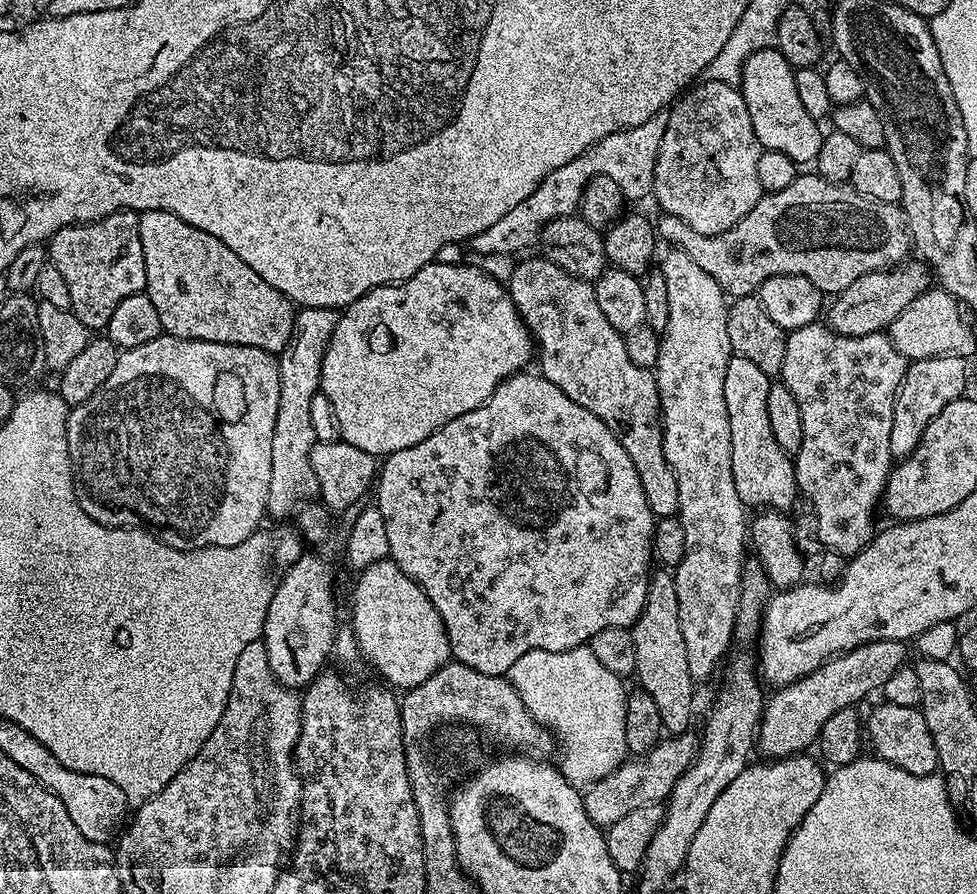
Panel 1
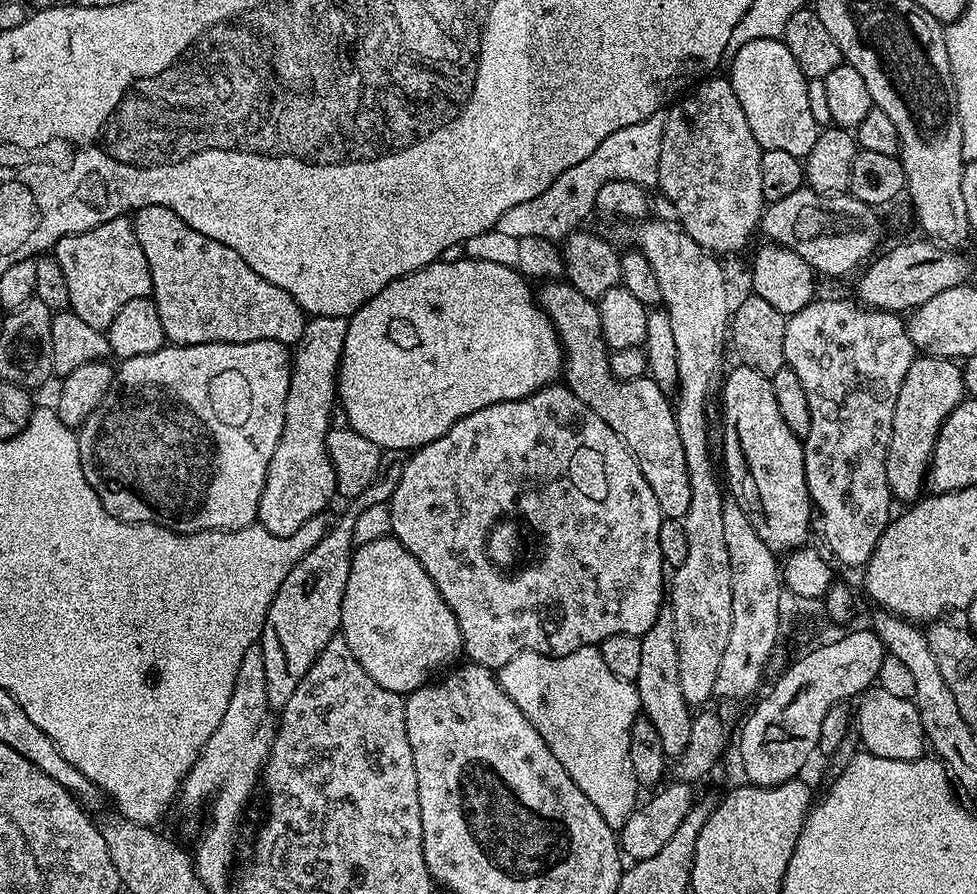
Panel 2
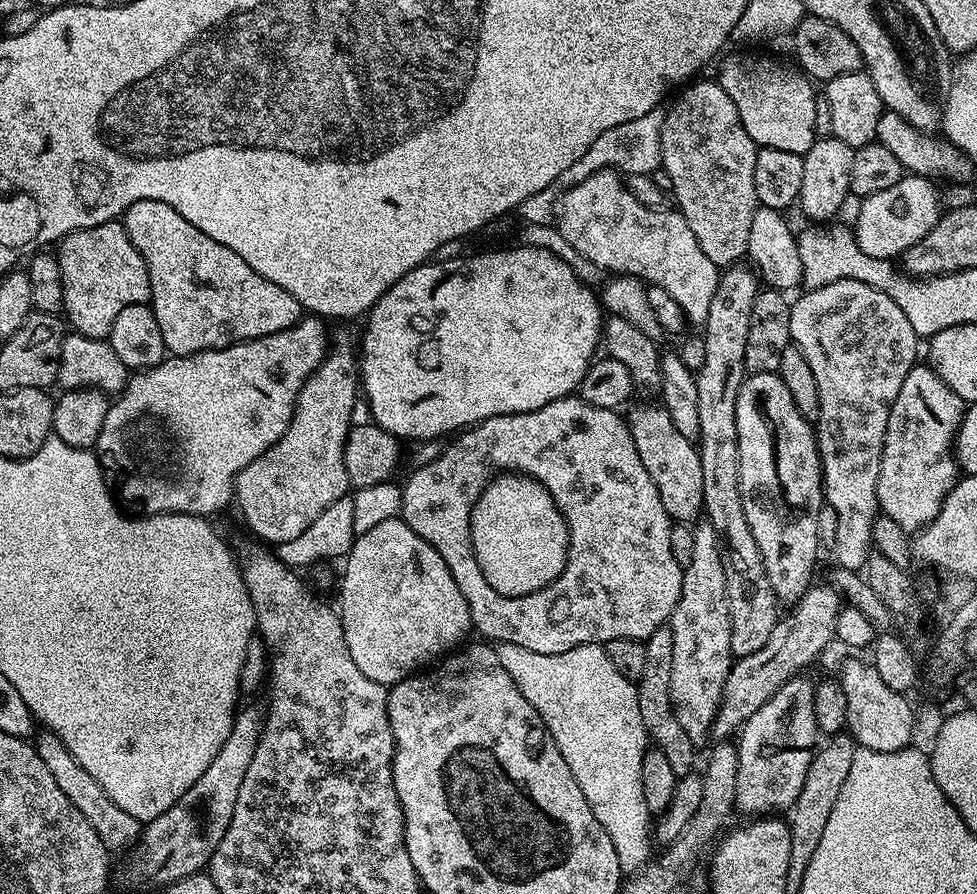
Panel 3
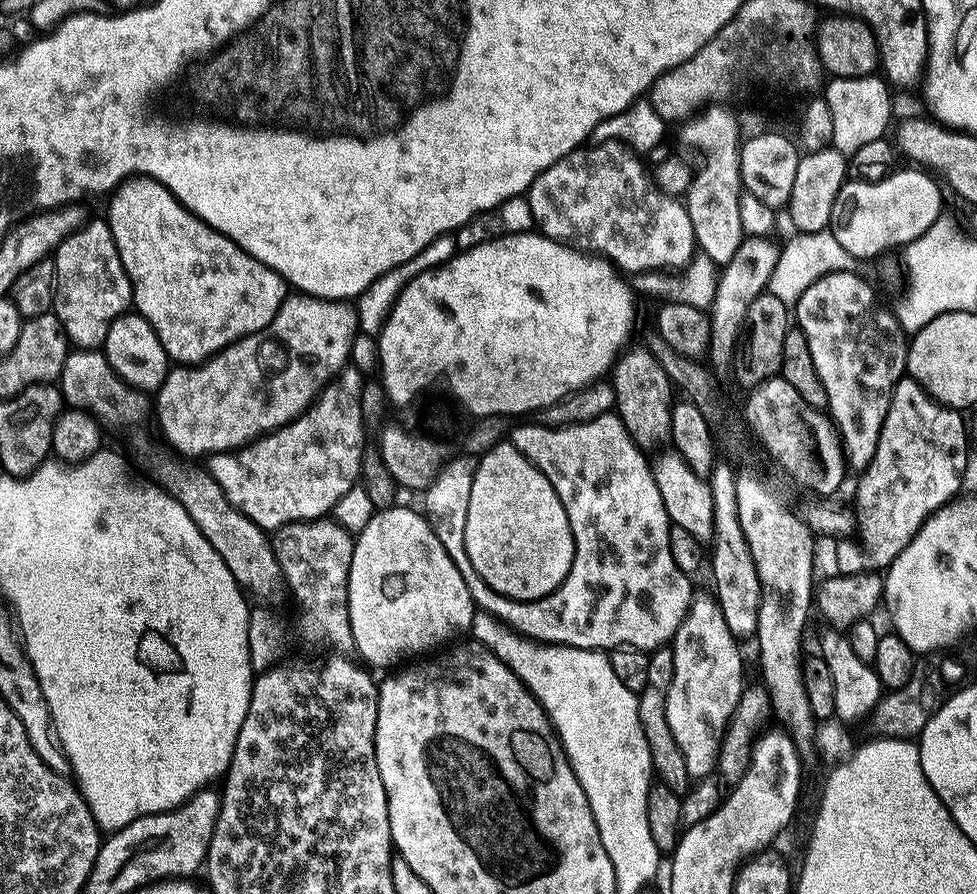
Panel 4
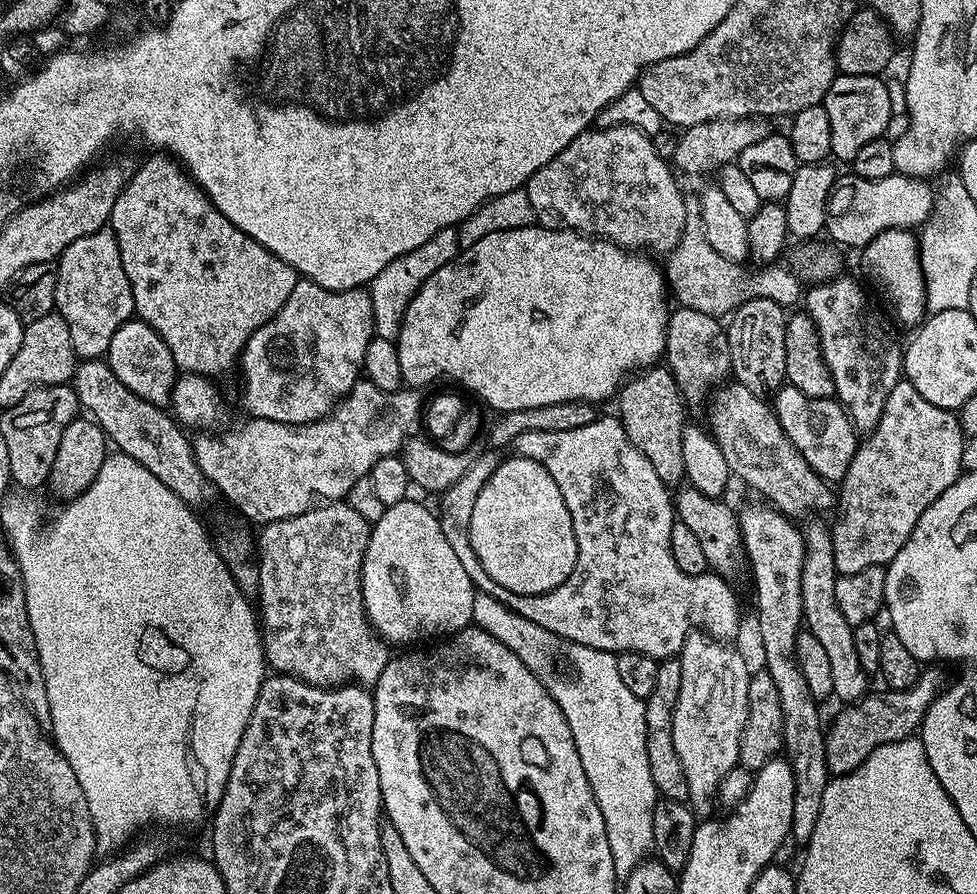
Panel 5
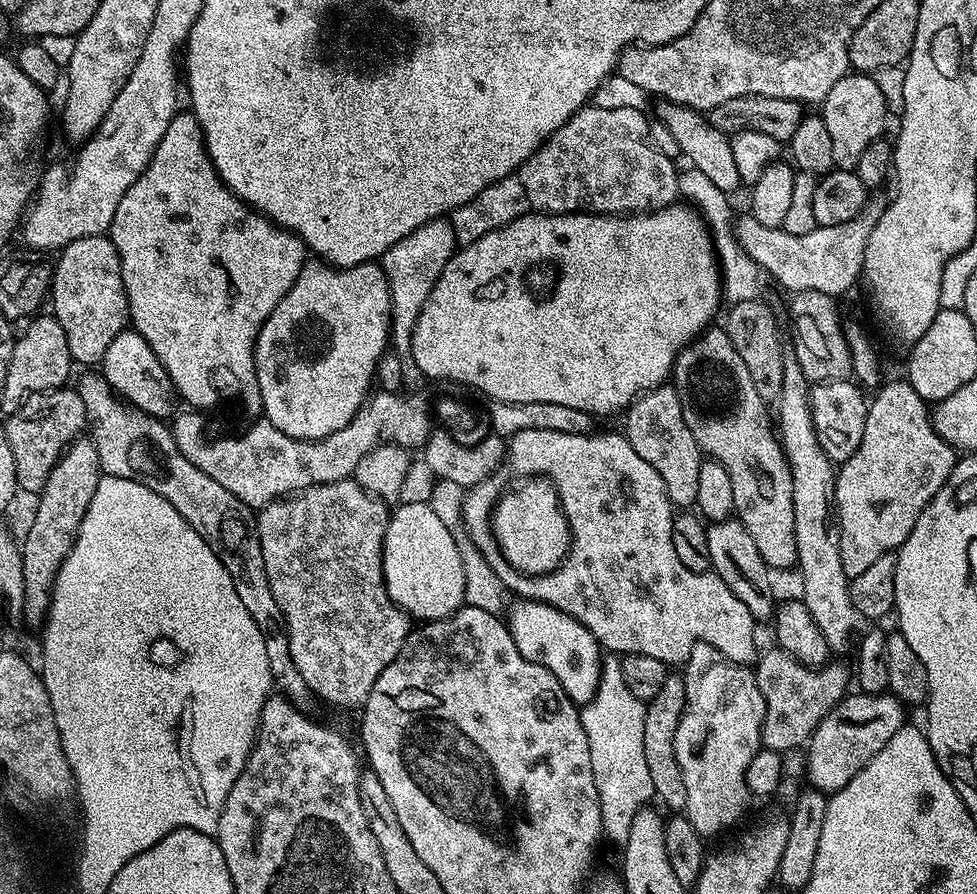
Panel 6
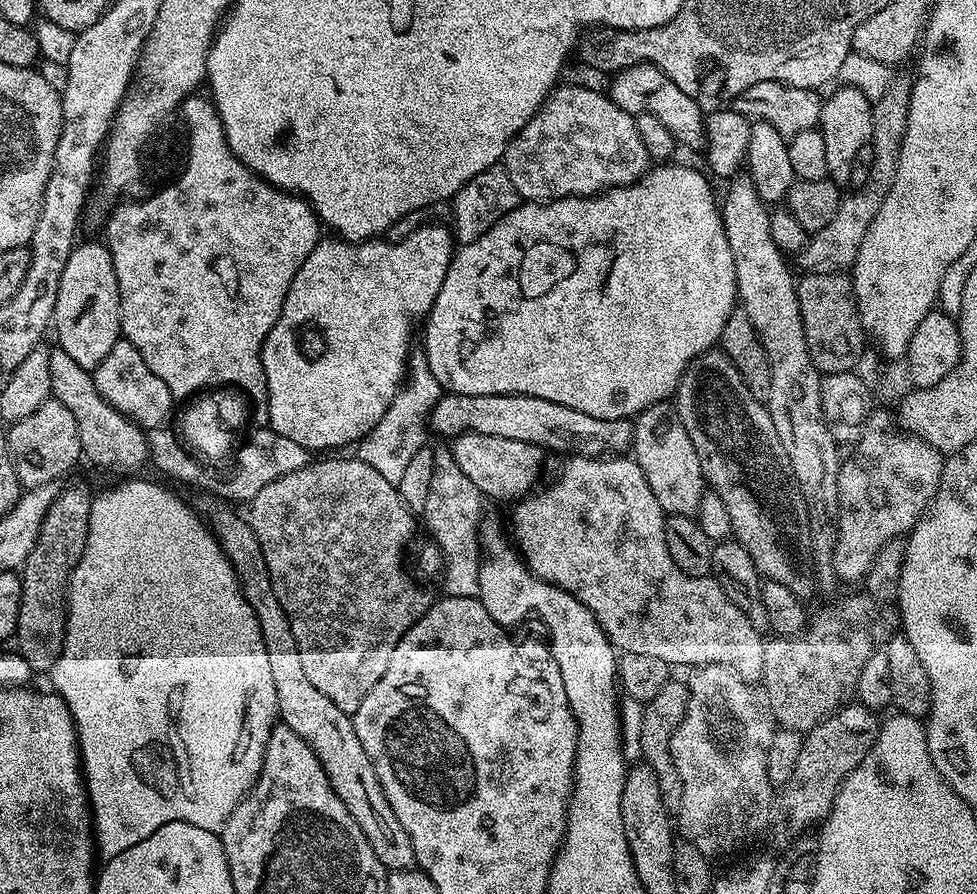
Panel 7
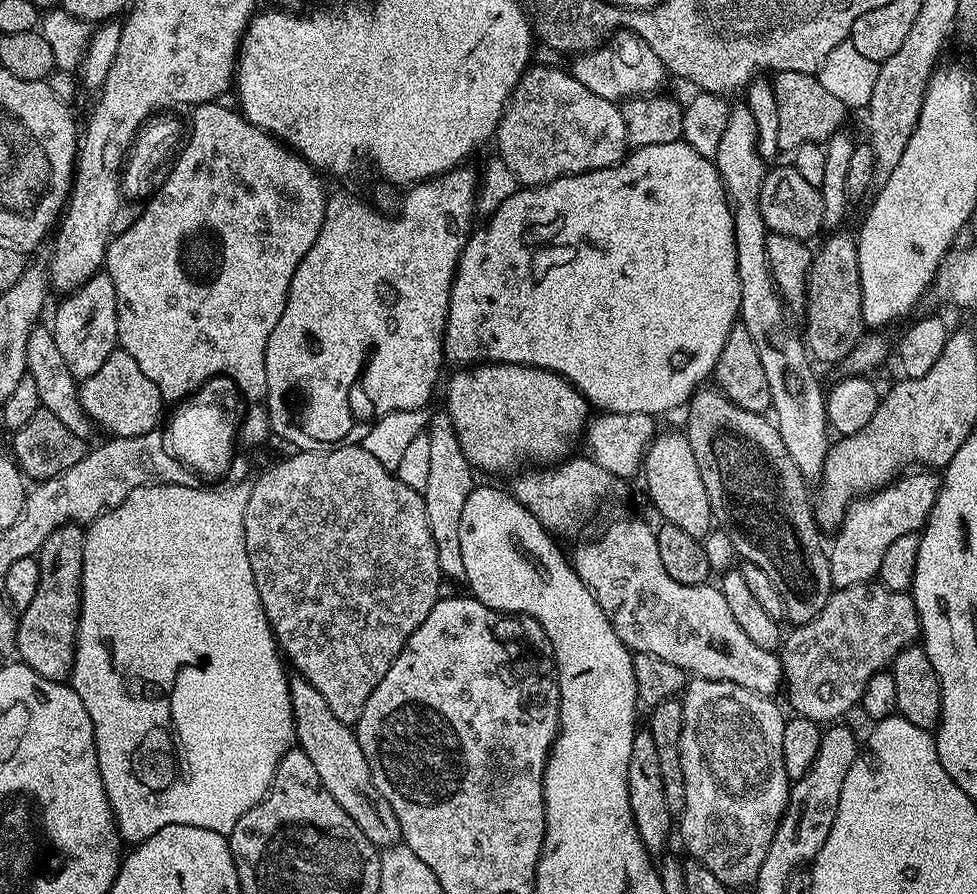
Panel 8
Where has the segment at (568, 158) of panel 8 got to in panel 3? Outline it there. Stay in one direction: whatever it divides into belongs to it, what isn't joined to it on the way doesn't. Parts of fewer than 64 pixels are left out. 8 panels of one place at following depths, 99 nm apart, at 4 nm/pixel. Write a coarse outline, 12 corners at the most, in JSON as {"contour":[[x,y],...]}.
{"contour":[[603,168],[563,189],[560,236],[702,322],[721,269],[679,210]]}

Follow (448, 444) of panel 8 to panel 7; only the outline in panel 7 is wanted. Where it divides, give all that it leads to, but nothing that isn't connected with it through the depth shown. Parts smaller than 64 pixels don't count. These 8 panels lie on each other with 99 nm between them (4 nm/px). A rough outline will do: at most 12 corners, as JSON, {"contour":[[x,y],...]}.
{"contour":[[447,447],[422,520],[444,592],[479,597],[482,497]]}

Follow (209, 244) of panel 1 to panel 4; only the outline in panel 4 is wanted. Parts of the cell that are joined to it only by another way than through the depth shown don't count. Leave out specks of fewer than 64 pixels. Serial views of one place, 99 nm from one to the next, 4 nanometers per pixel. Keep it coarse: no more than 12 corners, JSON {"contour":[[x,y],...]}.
{"contour":[[136,176],[106,219],[135,311],[199,366],[289,285]]}

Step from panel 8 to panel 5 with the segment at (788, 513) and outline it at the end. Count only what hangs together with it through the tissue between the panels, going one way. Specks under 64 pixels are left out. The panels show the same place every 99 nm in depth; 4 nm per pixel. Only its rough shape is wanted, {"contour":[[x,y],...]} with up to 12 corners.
{"contour":[[677,307],[666,367],[685,405],[729,379],[725,325]]}

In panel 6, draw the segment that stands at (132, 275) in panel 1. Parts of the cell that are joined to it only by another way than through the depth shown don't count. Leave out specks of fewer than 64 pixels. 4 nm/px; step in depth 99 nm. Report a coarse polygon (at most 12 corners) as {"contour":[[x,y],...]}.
{"contour":[[71,241],[51,315],[77,365],[99,365],[129,323],[118,250]]}

